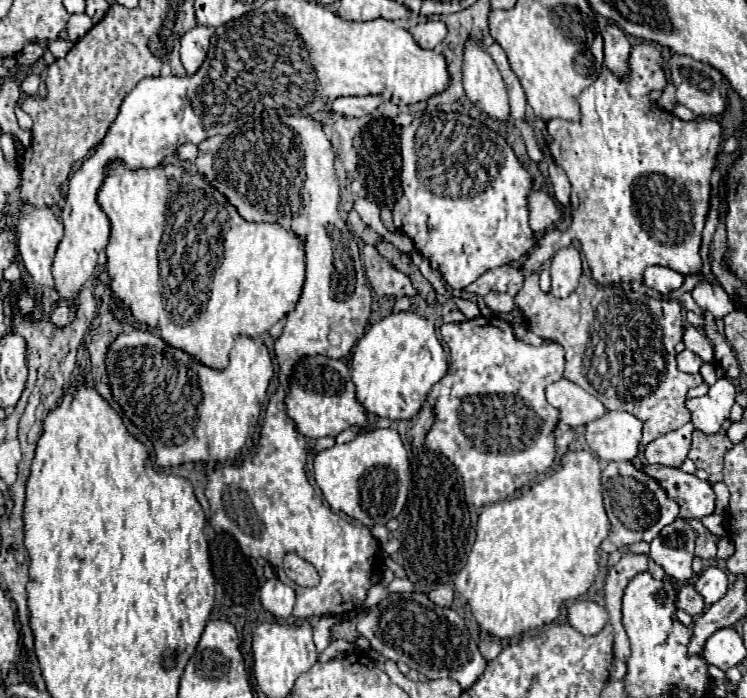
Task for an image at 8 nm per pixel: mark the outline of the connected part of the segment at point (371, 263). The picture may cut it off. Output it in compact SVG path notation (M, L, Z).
M366 244L362 248L362 262L366 268L368 282L378 296L394 296L394 298L416 296L416 288L412 286L410 278L406 274L402 274L400 270L396 270L390 264L390 260L380 256L376 246Z

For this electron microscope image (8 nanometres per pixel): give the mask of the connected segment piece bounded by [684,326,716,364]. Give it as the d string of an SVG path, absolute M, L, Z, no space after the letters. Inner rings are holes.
M686 326L686 330L684 330L684 344L686 344L688 350L692 350L696 356L700 356L702 362L706 362L706 364L716 364L714 348L710 346L708 338L706 338L698 328Z

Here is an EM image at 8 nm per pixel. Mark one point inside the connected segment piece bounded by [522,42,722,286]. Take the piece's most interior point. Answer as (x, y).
(641, 176)

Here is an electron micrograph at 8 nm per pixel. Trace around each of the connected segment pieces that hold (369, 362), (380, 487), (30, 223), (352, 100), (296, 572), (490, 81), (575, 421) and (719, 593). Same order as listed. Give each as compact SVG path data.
M398 312L398 314L390 314L386 318L382 318L380 322L372 324L366 332L366 336L356 344L354 352L352 352L352 382L356 386L356 398L358 402L372 414L388 418L388 420L410 420L414 418L420 408L426 402L428 392L432 390L432 386L446 374L448 370L448 360L444 354L444 348L440 344L440 340L436 338L434 332L434 324L422 316L418 316L416 312Z
M396 428L368 430L356 434L354 440L346 444L318 452L314 456L314 476L332 510L344 512L368 528L396 518L406 504L412 484L408 452Z
M28 204L20 206L22 216L18 220L18 250L20 250L20 258L26 266L26 272L34 278L36 284L40 286L54 286L54 278L52 278L52 260L56 254L56 248L64 236L64 226L62 222L56 220L56 216L52 214L52 210L48 206L44 208L34 208Z
M346 96L346 98L336 98L330 104L328 110L336 112L336 114L342 114L342 116L360 118L360 116L366 116L366 114L374 112L380 102L382 102L382 96L362 96L362 98Z
M286 554L284 568L286 568L286 576L292 582L296 582L298 586L316 586L316 582L318 582L316 568L312 564L304 562L302 558L298 558L296 554Z
M474 40L464 46L464 90L468 100L492 120L510 120L504 80L490 54Z
M566 378L546 386L546 398L560 412L560 420L570 428L584 426L606 414L604 404L596 396Z
M710 566L696 578L694 588L704 598L706 604L714 604L726 594L726 588L728 588L726 572L716 566Z

